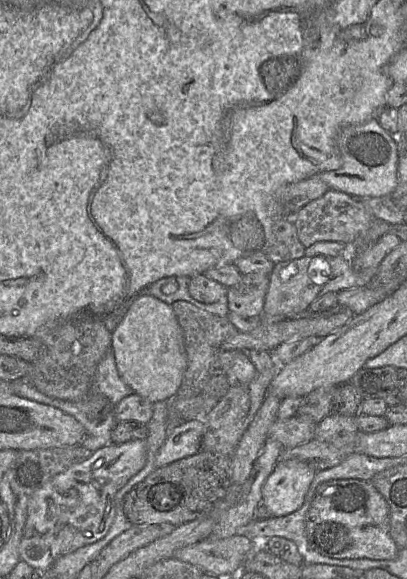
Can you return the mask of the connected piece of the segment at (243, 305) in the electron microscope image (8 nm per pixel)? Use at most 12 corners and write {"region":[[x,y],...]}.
{"region":[[270,274],[242,275],[227,290],[228,310],[261,316]]}

